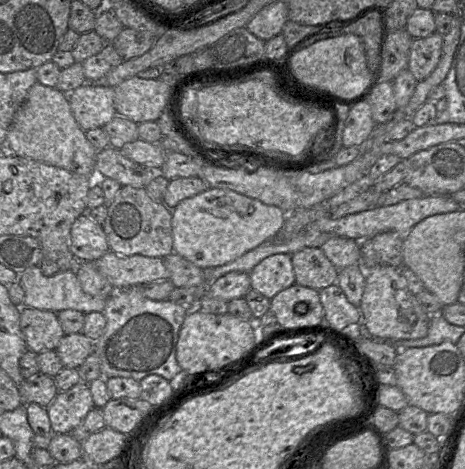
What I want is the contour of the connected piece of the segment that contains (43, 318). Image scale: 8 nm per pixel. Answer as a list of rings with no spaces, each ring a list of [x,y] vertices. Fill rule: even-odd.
[[[21,306],[19,324],[27,350],[37,354],[55,350],[64,336],[57,314],[53,311]]]

